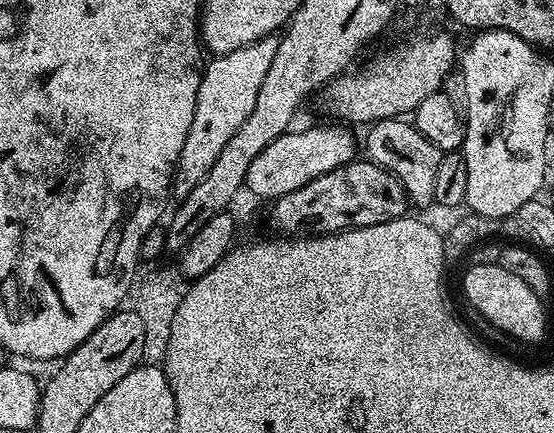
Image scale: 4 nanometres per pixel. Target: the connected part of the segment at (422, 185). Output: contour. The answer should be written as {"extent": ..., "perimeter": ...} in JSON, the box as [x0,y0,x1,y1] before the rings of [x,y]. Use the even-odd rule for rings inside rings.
{"extent":[366,117,444,206],"perimeter":[[[387,117],[383,121],[374,122],[366,133],[366,156],[376,165],[394,173],[402,183],[412,206],[430,206],[435,200],[433,183],[437,179],[437,166],[441,163],[444,150],[438,149],[429,139],[425,139],[425,135],[417,131],[417,127],[410,120],[398,117]]]}

